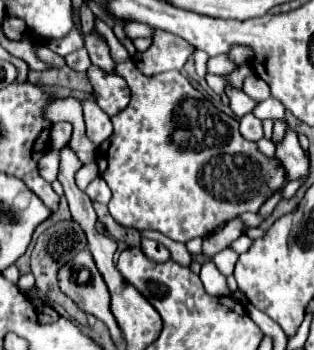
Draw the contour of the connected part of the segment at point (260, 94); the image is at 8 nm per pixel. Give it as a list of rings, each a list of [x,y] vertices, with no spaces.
[[[248,77],[248,79],[244,79],[242,91],[248,97],[252,97],[254,101],[264,101],[264,99],[270,97],[270,87],[260,77]]]

